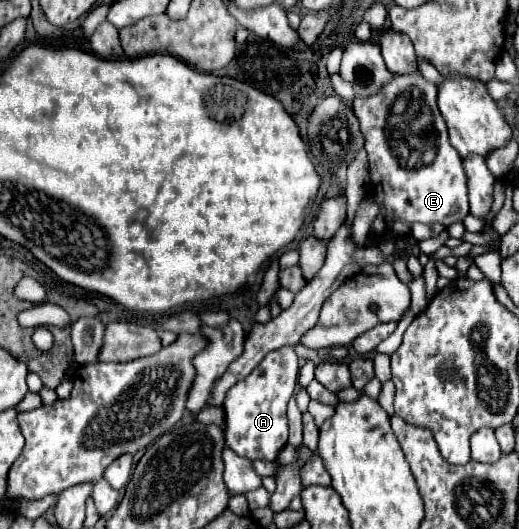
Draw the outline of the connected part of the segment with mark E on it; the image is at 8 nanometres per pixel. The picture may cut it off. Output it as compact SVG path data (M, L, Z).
M395 75L377 95L369 99L355 97L353 111L361 123L365 137L365 151L369 157L369 175L373 187L383 187L383 203L401 203L403 223L439 223L449 227L455 221L461 221L469 215L467 199L467 175L463 171L463 159L451 147L445 119L439 115L437 107L437 87L431 85L421 75Z

